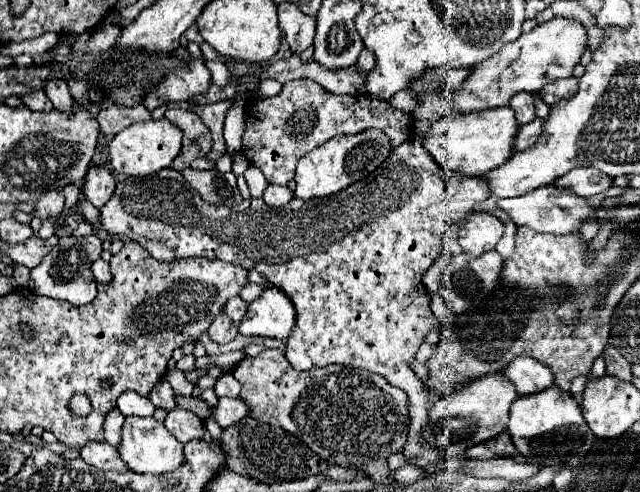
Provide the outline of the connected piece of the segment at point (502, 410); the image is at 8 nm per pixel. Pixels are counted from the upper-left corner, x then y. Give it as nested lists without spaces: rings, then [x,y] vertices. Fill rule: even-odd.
[[[499,374],[483,376],[463,386],[457,386],[449,396],[437,398],[429,408],[429,420],[423,426],[421,438],[425,444],[433,448],[441,448],[447,456],[465,454],[467,448],[485,442],[487,438],[495,438],[507,430],[509,422],[509,408],[517,398],[515,388],[509,382],[503,382]]]

